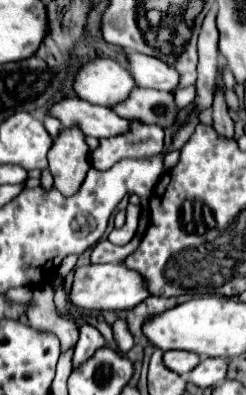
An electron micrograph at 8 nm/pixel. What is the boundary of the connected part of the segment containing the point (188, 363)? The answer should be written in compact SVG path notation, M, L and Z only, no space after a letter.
M164 352L164 364L180 376L192 372L198 366L198 362L200 356L196 356L194 352Z

